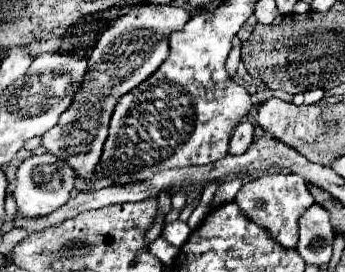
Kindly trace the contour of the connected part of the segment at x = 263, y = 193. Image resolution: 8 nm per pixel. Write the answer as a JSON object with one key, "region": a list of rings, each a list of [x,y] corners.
{"region":[[[265,174],[243,184],[235,196],[235,204],[241,208],[241,212],[251,222],[267,230],[269,236],[287,250],[297,248],[297,220],[301,218],[301,212],[305,212],[305,208],[313,206],[313,202],[315,200],[307,188],[307,182],[297,174]]]}

